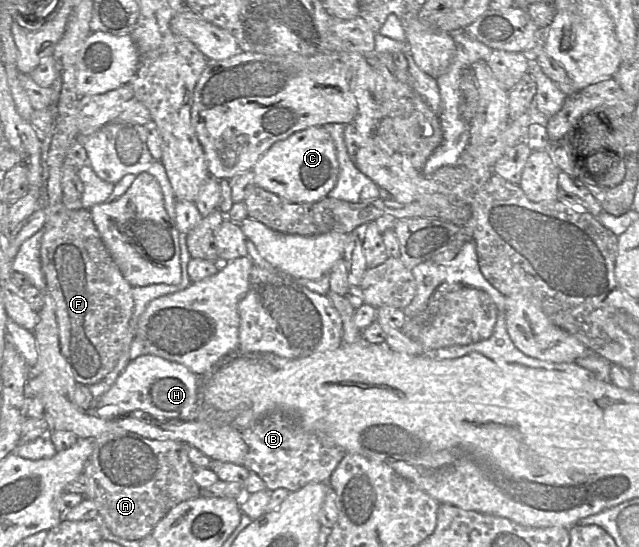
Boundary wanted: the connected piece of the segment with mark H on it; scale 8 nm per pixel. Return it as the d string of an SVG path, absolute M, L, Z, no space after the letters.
M146 354L131 360L112 387L95 400L97 407L115 406L121 414L140 413L160 421L196 420L198 379L198 375L182 364Z

